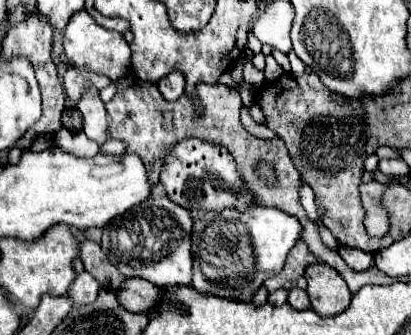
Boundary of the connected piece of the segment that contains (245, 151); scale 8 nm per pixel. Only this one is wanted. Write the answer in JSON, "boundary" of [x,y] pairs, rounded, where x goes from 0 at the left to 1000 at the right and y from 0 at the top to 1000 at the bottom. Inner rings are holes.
{"boundary":[[[299,224],[294,236],[275,242],[285,254],[285,278],[280,290],[255,307],[255,325],[265,337],[265,397],[299,421],[304,427],[304,457],[328,457],[343,469],[348,493],[358,499],[358,528],[363,528],[363,546],[377,558],[387,546],[387,516],[392,516],[392,493],[397,493],[397,475],[406,463],[406,451],[421,439],[421,427],[450,415],[455,403],[465,409],[484,409],[484,415],[499,415],[499,421],[518,421],[518,427],[538,427],[547,433],[567,463],[572,463],[572,481],[582,487],[582,510],[601,546],[601,558],[611,564],[611,576],[620,582],[620,600],[630,612],[664,612],[664,618],[679,618],[689,624],[693,636],[708,636],[718,642],[737,672],[742,672],[742,690],[737,690],[737,719],[747,725],[752,749],[776,767],[786,785],[805,791],[810,803],[820,803],[830,815],[830,827],[839,833],[844,857],[854,875],[869,875],[883,851],[942,851],[942,845],[961,845],[956,827],[937,821],[932,809],[922,809],[917,797],[903,797],[898,809],[859,809],[854,797],[844,797],[844,785],[825,767],[820,749],[800,749],[791,743],[791,731],[781,725],[776,713],[776,684],[771,672],[762,672],[737,618],[732,618],[732,600],[727,600],[727,552],[732,552],[732,534],[727,534],[727,510],[718,510],[713,487],[708,487],[708,469],[698,463],[698,439],[693,427],[669,409],[669,415],[625,415],[616,403],[606,403],[591,379],[586,379],[586,361],[582,361],[582,325],[586,325],[586,290],[582,290],[582,272],[572,266],[557,266],[538,248],[523,248],[523,254],[484,254],[479,260],[479,278],[484,278],[484,296],[494,307],[494,343],[484,343],[484,331],[470,319],[470,301],[445,284],[436,301],[401,301],[397,284],[387,278],[382,254],[372,248],[348,248],[338,236],[324,236],[328,224]],[[625,487],[655,487],[669,510],[669,528],[674,528],[674,546],[669,552],[655,552],[655,546],[640,546],[645,534],[640,528],[625,528],[620,516],[620,499]]]}

